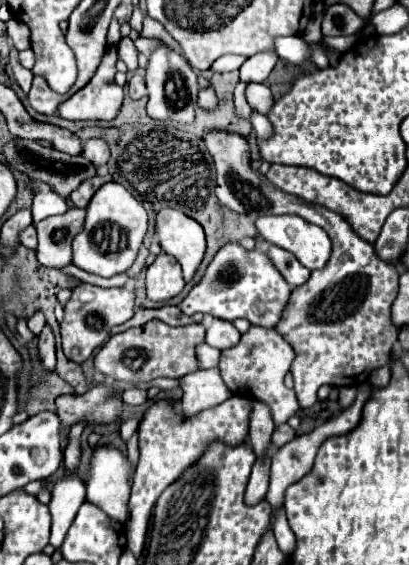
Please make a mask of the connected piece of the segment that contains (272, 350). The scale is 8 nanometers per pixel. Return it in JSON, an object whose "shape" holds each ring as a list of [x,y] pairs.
{"shape":[[[251,326],[239,340],[237,346],[227,348],[221,352],[221,378],[225,386],[237,394],[237,396],[253,396],[259,402],[267,404],[271,410],[271,418],[275,426],[285,424],[291,416],[297,414],[299,404],[293,390],[287,390],[283,384],[285,374],[291,368],[291,362],[295,358],[295,352],[291,344],[285,342],[285,338],[275,328],[263,328],[263,326]]]}

